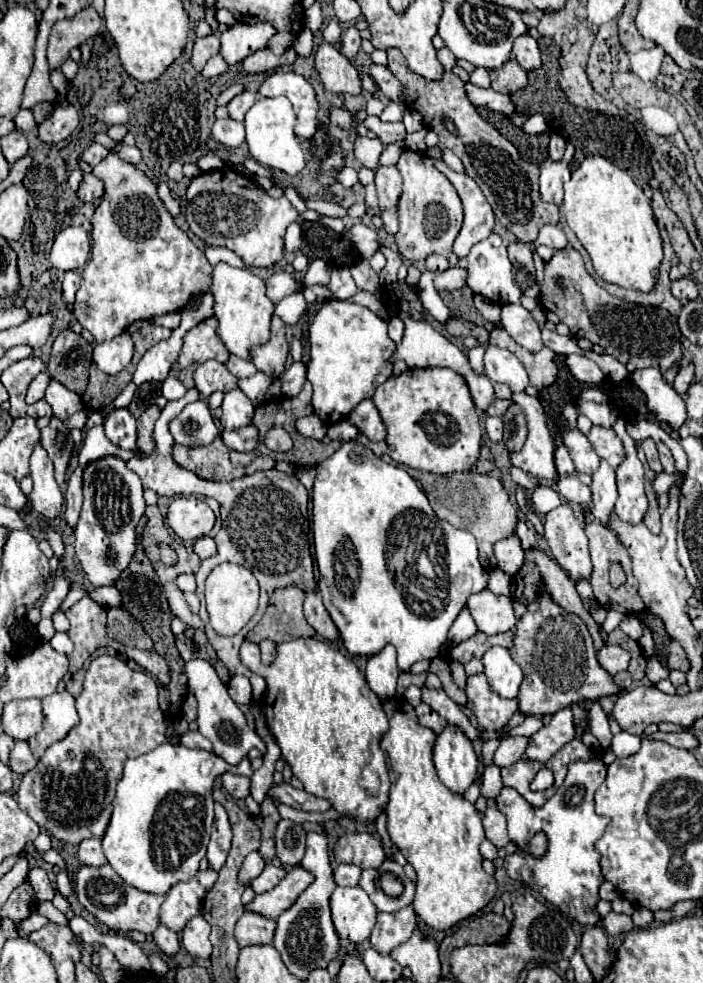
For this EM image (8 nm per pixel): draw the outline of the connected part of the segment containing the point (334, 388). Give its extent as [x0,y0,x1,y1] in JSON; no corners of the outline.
[308,300,396,426]

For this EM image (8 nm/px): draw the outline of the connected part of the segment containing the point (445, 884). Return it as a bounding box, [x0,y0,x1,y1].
[380,696,496,930]

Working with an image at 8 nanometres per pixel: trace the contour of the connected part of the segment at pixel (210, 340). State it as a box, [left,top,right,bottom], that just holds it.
[176,318,230,388]

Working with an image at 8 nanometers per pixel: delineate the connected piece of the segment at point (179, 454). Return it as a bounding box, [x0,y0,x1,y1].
[174,438,274,480]

